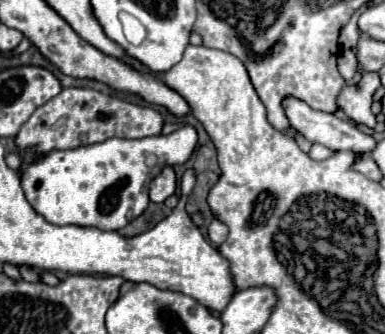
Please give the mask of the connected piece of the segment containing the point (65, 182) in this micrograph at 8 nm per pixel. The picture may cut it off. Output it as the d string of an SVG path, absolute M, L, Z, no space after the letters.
M181 127L169 135L145 137L145 139L119 139L111 137L99 145L81 145L79 149L53 149L41 153L31 161L23 161L19 169L21 187L31 203L31 207L43 215L53 225L79 225L79 227L97 227L103 231L117 231L125 227L131 219L139 217L149 205L149 183L163 171L167 165L185 163L197 145L197 131L193 127Z

